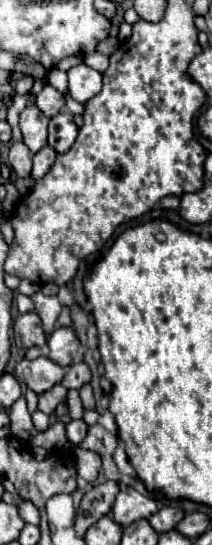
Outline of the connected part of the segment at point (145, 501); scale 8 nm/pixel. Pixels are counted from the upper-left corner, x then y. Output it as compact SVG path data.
M133 487L123 489L113 505L113 521L119 525L131 525L137 519L149 519L157 511L157 503L135 491Z

